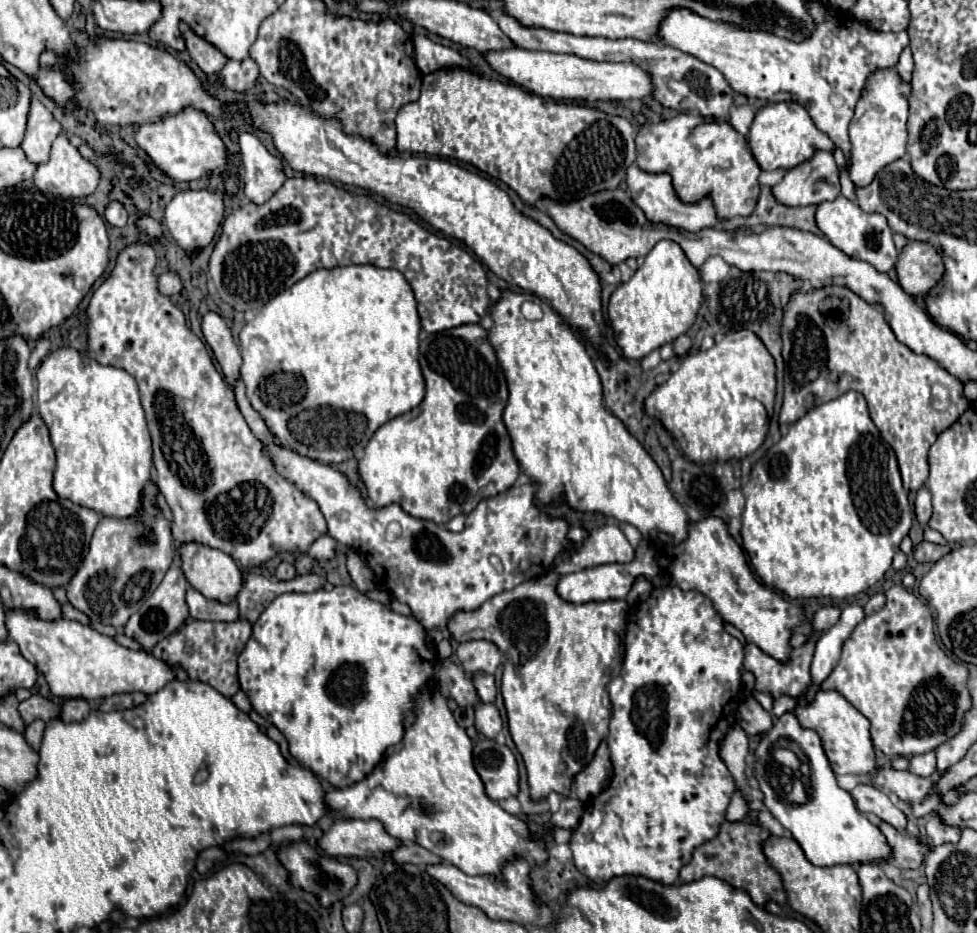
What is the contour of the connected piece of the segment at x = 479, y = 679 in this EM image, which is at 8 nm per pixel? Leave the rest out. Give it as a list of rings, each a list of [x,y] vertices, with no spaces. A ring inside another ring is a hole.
[[[477,674],[477,676],[471,676],[471,680],[473,680],[473,686],[477,688],[477,694],[479,694],[481,702],[485,702],[485,704],[495,702],[497,686],[495,686],[495,678],[493,676],[489,676],[489,674]]]

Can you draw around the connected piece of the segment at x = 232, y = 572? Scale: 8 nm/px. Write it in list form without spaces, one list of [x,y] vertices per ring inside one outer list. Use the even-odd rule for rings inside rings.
[[[185,544],[181,546],[181,558],[189,584],[205,598],[223,604],[237,598],[243,574],[229,554],[201,544]]]

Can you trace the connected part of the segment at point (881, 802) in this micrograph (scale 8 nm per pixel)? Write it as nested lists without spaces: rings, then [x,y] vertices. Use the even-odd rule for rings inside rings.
[[[859,784],[859,786],[855,786],[851,790],[851,796],[855,798],[859,812],[875,814],[883,822],[895,826],[897,830],[905,830],[905,824],[907,824],[905,814],[883,792],[879,792],[877,788],[873,788],[869,784]]]

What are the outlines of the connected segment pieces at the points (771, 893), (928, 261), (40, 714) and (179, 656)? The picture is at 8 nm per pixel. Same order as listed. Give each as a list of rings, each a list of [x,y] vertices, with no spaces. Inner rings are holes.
[[[725,820],[721,824],[721,832],[715,836],[715,840],[709,840],[703,846],[699,846],[695,850],[691,862],[681,868],[679,880],[681,882],[693,882],[693,880],[699,880],[705,874],[717,876],[721,880],[731,882],[735,888],[743,888],[745,892],[749,892],[749,896],[753,898],[753,902],[757,906],[765,906],[769,900],[783,906],[787,902],[787,896],[785,896],[785,890],[783,890],[783,884],[781,884],[781,876],[771,868],[771,864],[767,862],[767,858],[761,850],[763,842],[767,838],[769,838],[767,828],[753,826],[747,820],[745,822],[727,822]],[[717,844],[721,844],[721,846],[717,846]],[[719,854],[723,854],[723,856],[719,856]]]
[[[909,242],[895,268],[901,288],[913,298],[927,298],[945,272],[941,254],[925,242]]]
[[[31,694],[31,698],[19,702],[19,714],[21,714],[25,724],[31,724],[37,718],[43,718],[43,720],[55,718],[57,712],[59,712],[59,706],[51,704],[49,700],[45,700],[37,694]]]
[[[189,620],[177,632],[173,632],[165,640],[161,640],[153,648],[153,656],[169,662],[173,666],[181,666],[189,674],[189,678],[201,680],[201,682],[213,686],[225,698],[231,698],[235,692],[239,692],[237,658],[243,652],[249,636],[251,636],[251,624],[247,620],[235,620],[235,622]],[[187,646],[191,648],[189,652],[187,652]]]

